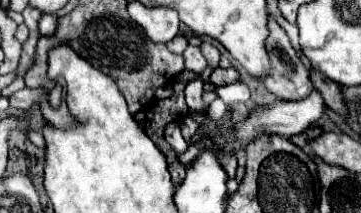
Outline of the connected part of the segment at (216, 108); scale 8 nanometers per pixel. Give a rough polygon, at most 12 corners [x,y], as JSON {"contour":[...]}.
{"contour":[[217,96],[209,104],[207,118],[223,120],[225,102]]}

